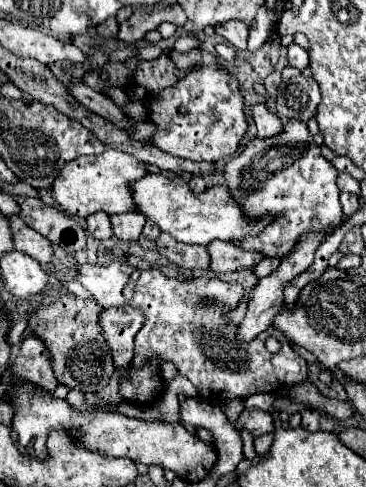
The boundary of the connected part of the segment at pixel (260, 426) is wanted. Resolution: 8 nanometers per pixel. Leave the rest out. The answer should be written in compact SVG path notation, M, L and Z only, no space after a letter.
M253 409L251 413L249 411L243 411L243 415L249 415L251 417L251 425L243 425L241 421L237 421L237 425L245 431L249 431L253 437L259 437L259 435L265 435L265 433L271 433L273 431L273 417L265 411L259 411L259 409Z

